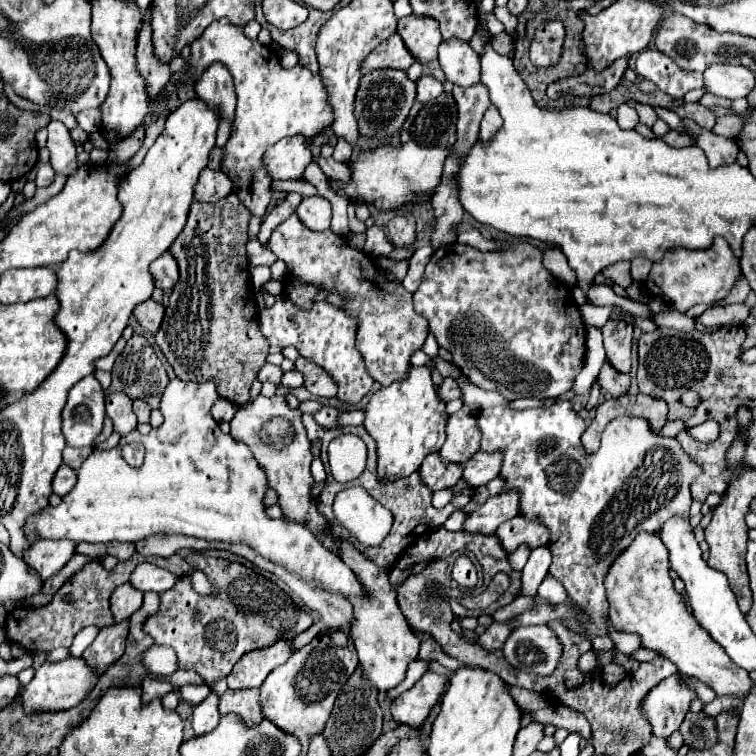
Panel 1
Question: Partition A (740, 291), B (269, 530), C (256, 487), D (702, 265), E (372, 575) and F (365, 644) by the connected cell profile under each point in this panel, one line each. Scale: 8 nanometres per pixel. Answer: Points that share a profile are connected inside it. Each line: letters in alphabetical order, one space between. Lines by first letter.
A
B C
D
E F

